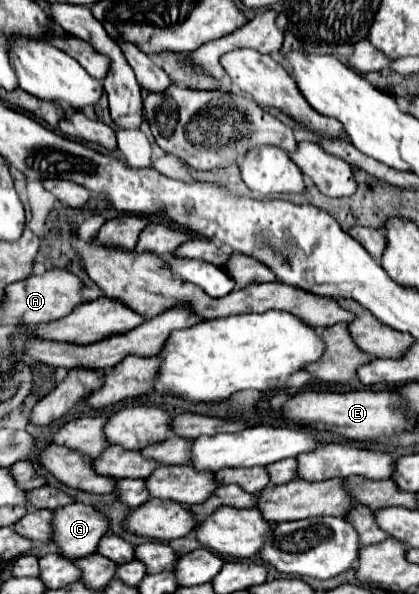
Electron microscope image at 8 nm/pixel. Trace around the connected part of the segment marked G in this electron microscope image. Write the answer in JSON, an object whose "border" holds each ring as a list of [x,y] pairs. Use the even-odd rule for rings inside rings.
{"border":[[[70,503],[54,511],[54,543],[66,557],[82,559],[98,551],[100,539],[108,533],[110,523],[92,505]]]}

